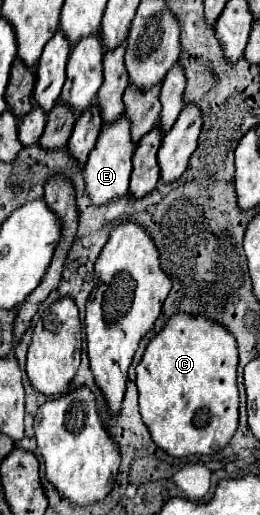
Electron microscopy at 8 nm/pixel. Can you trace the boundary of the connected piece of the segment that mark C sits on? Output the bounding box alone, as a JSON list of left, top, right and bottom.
[136,315,238,457]

